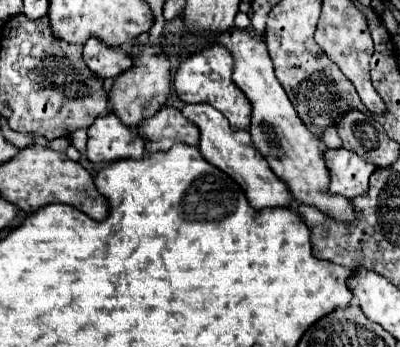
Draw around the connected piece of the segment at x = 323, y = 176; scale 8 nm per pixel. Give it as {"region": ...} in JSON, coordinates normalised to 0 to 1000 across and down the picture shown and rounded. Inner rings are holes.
{"region":[[[578,84],[573,95],[553,101],[543,118],[558,124],[588,164],[583,233],[593,251],[603,251],[603,262],[618,274],[618,285],[633,303],[633,337],[623,372],[628,401],[643,435],[668,458],[683,499],[718,533],[733,573],[743,585],[763,585],[803,602],[803,614],[833,625],[833,637],[848,643],[893,637],[893,608],[878,591],[878,573],[823,556],[823,493],[803,435],[803,401],[773,366],[763,366],[728,285],[713,274],[713,256],[703,251],[703,239],[683,210],[683,182],[673,170],[668,130],[653,112],[638,112],[603,84]]]}

